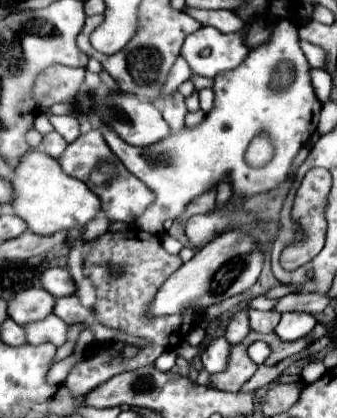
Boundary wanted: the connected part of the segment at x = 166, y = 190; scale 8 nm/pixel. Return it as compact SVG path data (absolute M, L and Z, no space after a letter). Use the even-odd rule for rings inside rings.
M291 21L275 23L271 39L263 47L251 49L247 59L235 67L235 71L217 75L213 79L215 107L195 129L171 133L161 143L143 149L125 143L109 127L99 127L103 139L119 161L155 193L155 203L151 203L147 213L135 221L137 227L153 235L161 233L165 219L177 219L193 197L201 195L209 187L215 187L221 177L231 175L235 193L243 197L269 191L287 179L295 155L317 131L321 111L321 101L311 85L311 67L299 47L297 29L299 27ZM281 59L293 61L297 73L289 87L275 91L269 87L269 81L275 65ZM261 131L267 131L271 137L275 137L275 157L269 163L269 169L253 169L245 163L245 149Z

